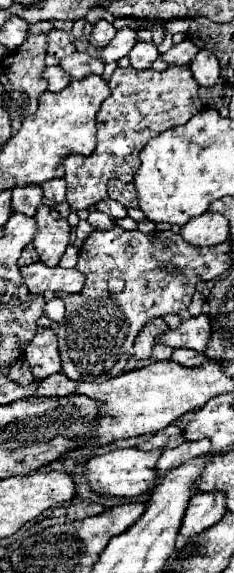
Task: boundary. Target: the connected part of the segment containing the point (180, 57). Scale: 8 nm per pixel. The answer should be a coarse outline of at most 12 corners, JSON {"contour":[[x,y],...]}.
{"contour":[[191,40],[173,44],[161,58],[167,64],[189,64],[199,48]]}

